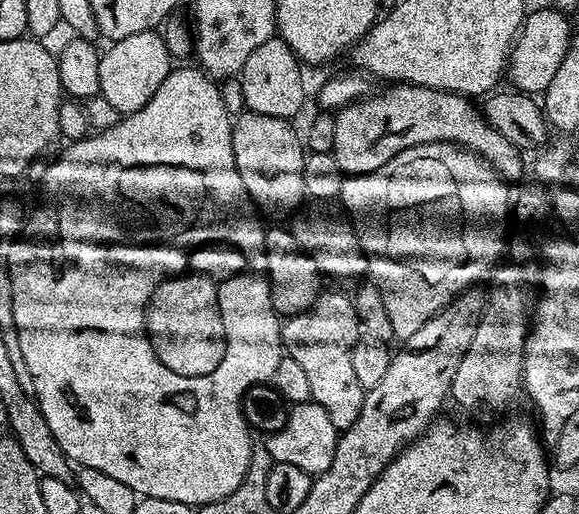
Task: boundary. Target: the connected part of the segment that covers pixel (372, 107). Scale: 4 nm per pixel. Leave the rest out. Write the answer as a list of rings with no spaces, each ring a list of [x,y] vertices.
[[[394,83],[391,88],[379,95],[370,93],[334,115],[336,141],[332,153],[348,177],[372,173],[404,149],[425,143],[455,143],[485,159],[499,177],[507,181],[521,177],[523,152],[504,133],[498,133],[467,96],[411,83]]]

